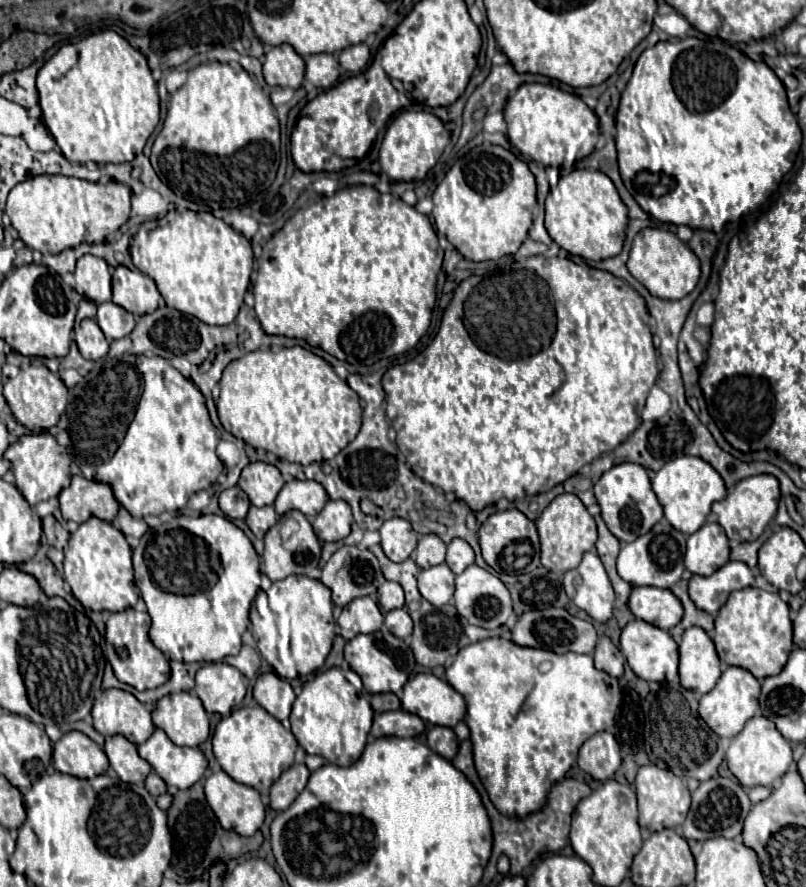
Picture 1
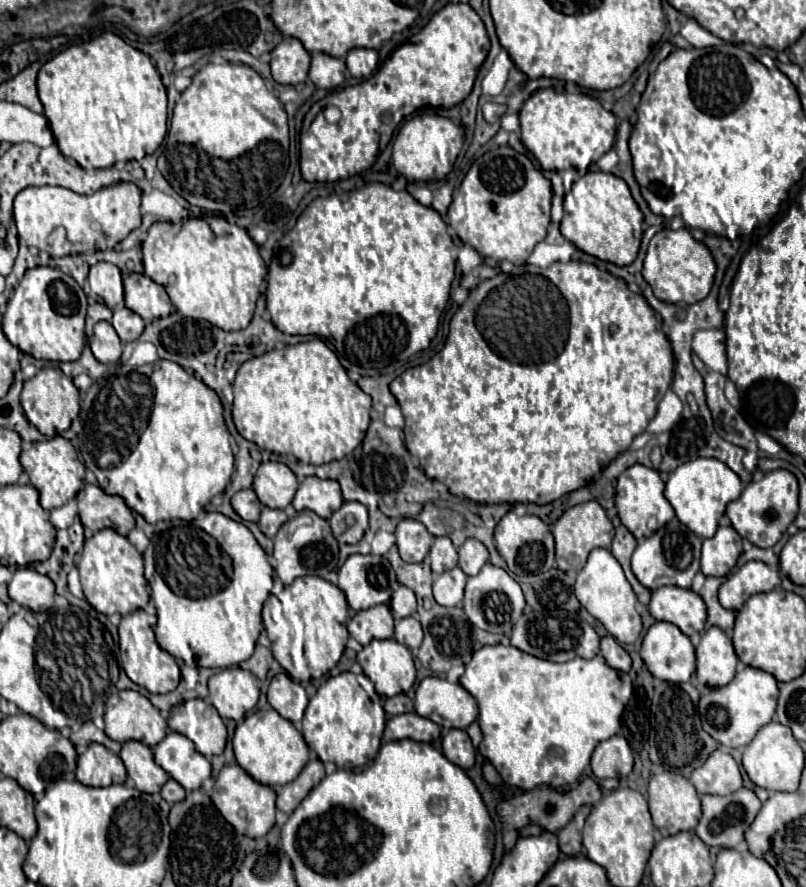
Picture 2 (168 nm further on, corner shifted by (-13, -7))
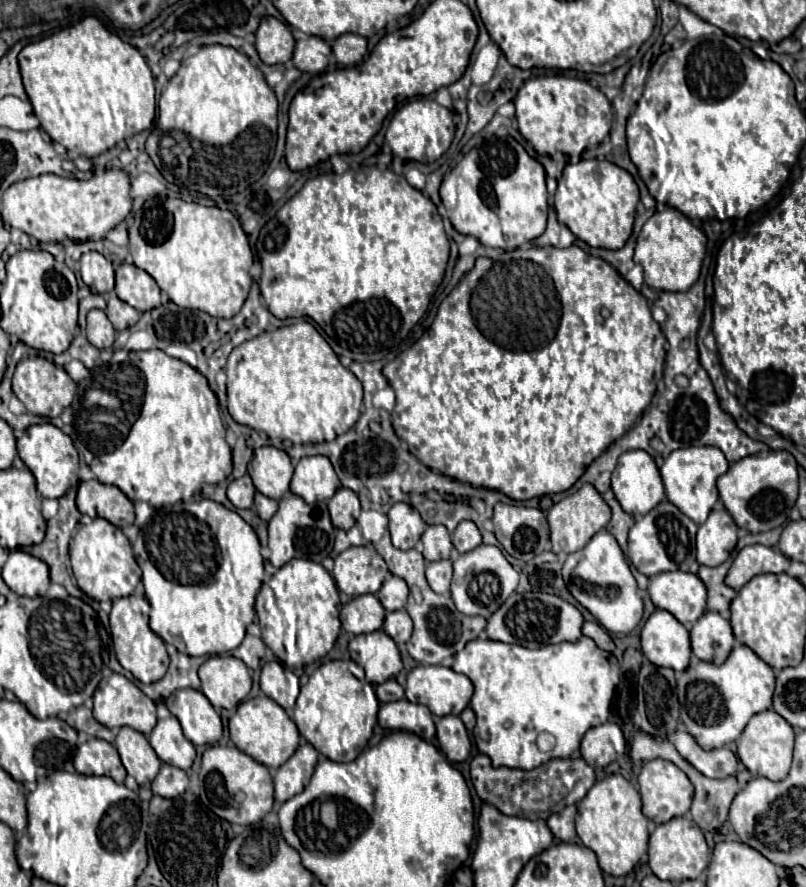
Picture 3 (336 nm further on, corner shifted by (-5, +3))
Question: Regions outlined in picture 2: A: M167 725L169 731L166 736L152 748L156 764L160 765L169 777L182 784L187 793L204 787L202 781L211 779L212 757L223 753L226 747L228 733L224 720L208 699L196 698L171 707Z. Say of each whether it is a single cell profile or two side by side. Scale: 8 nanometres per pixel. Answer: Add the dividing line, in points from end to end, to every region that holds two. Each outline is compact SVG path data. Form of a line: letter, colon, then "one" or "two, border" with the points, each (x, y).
A: two, border (169, 730), (175, 730), (184, 734), (193, 743), (194, 748), (210, 760)

